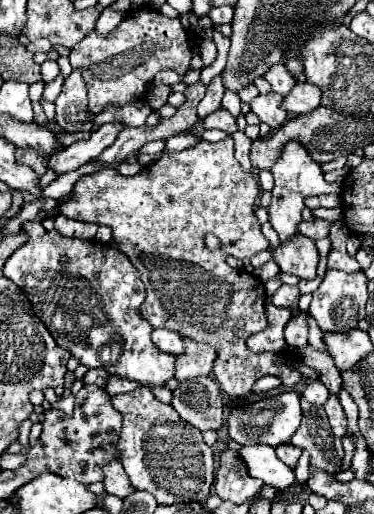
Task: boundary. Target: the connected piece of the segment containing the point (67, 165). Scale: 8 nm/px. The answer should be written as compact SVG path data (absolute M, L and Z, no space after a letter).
M119 122L99 126L95 132L91 132L91 136L87 140L79 140L61 152L55 152L51 156L47 168L53 170L57 176L77 170L85 162L95 160L107 146L111 146L115 142L115 136L121 130L123 130L123 124L119 124Z

